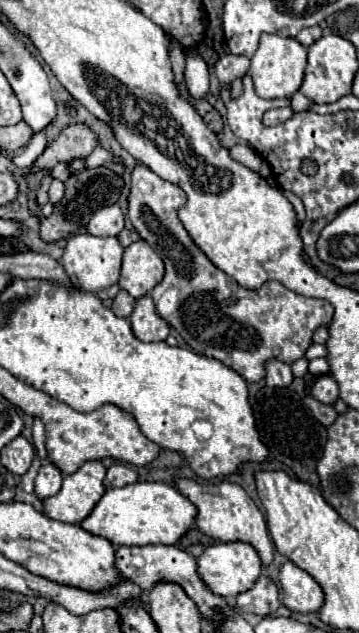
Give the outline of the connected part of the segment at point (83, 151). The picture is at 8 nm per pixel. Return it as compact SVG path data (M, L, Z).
M69 124L65 126L59 136L49 142L49 146L43 150L43 154L31 164L31 168L37 170L53 170L59 162L69 162L71 158L85 158L99 146L97 134L87 124Z

